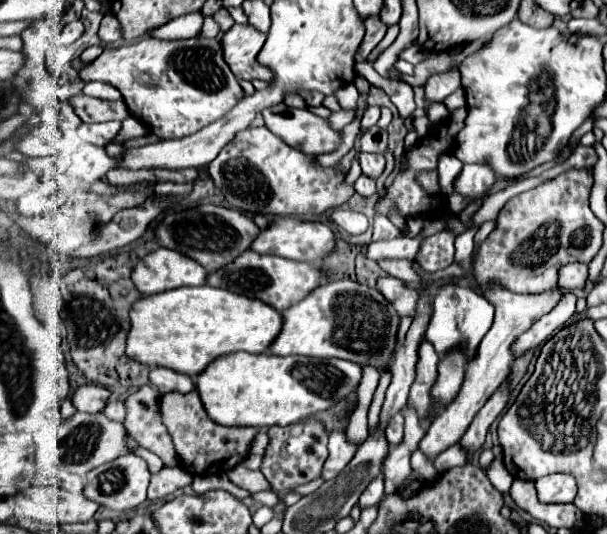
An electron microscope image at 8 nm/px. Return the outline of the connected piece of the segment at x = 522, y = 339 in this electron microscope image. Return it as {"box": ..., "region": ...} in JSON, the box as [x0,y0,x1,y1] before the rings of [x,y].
{"box":[510,292,576,358],"region":[[[570,292],[562,298],[562,302],[544,318],[540,318],[528,332],[520,334],[514,344],[510,346],[514,358],[520,358],[526,350],[532,350],[536,346],[540,346],[544,340],[548,340],[558,328],[562,328],[566,324],[566,320],[574,314],[576,310],[576,294]]]}

